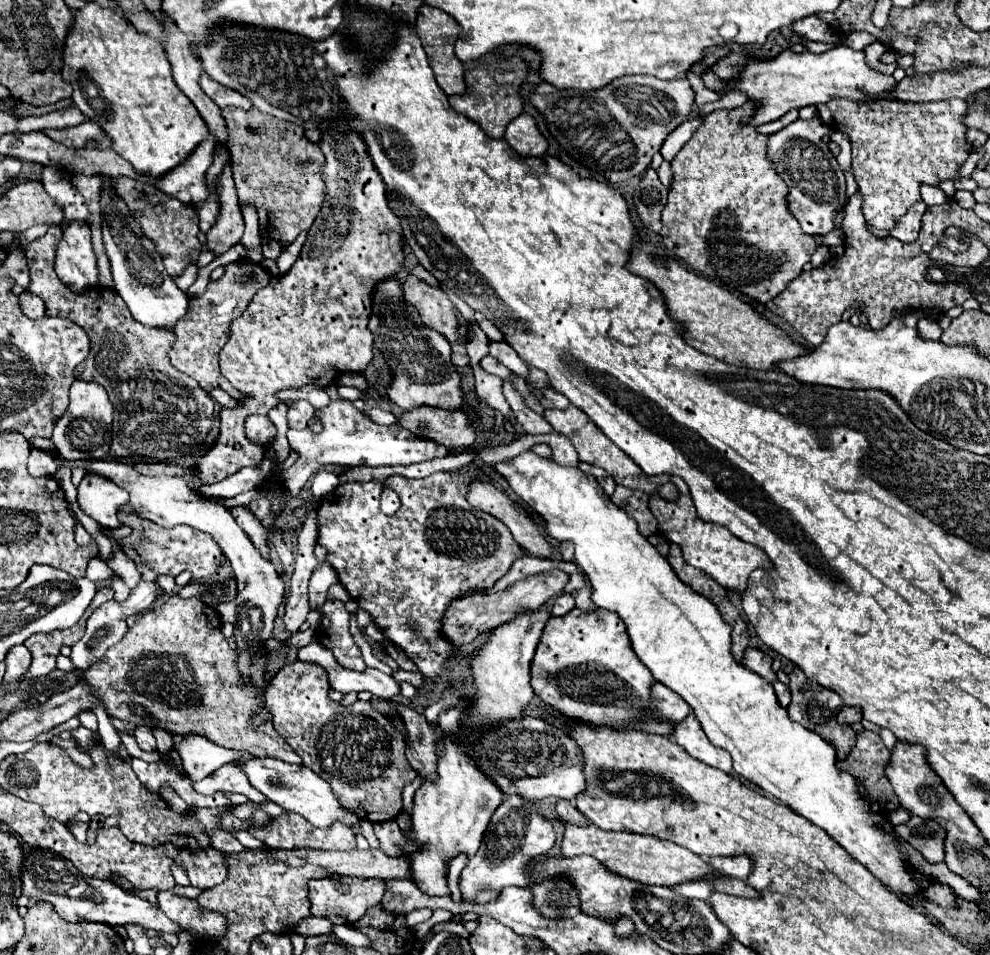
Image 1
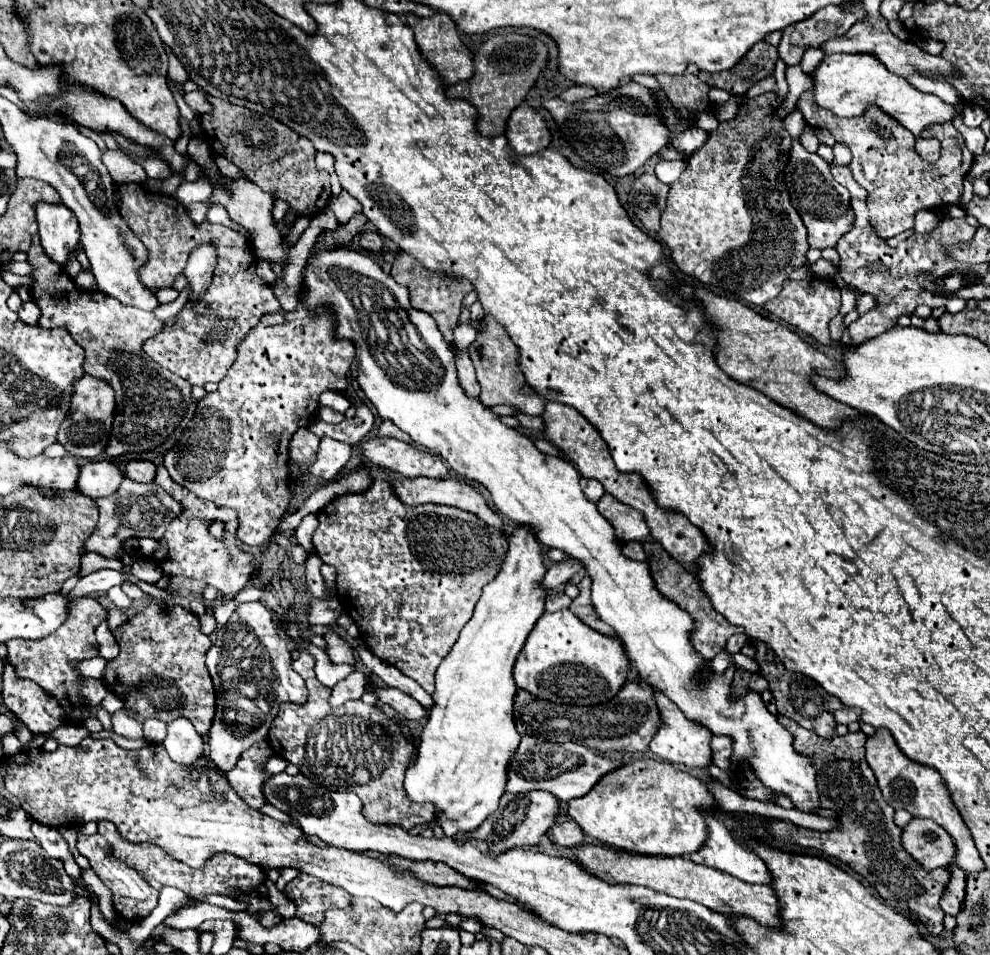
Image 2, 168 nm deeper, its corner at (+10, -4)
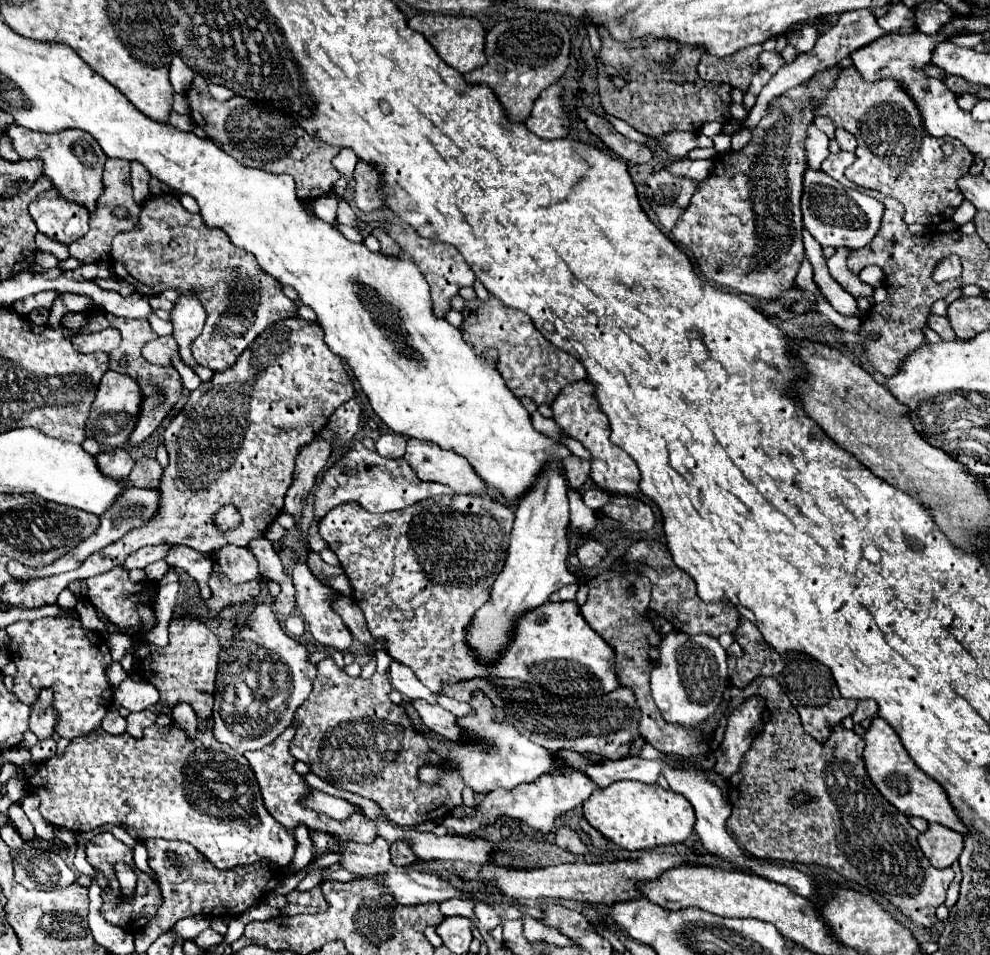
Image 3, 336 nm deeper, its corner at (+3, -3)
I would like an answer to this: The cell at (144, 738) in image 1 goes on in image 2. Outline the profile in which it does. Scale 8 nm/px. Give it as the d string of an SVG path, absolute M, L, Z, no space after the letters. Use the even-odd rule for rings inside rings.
M119 710L111 716L111 730L123 738L143 738L141 720L131 716L127 710Z

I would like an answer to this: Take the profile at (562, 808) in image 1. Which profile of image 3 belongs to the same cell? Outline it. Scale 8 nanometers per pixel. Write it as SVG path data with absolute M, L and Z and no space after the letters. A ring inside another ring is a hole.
M564 825L564 827L560 827L560 829L556 831L554 841L556 841L556 845L566 847L566 849L572 851L572 853L588 853L588 849L586 849L586 845L582 843L580 835L578 835L572 827L568 827L568 825Z

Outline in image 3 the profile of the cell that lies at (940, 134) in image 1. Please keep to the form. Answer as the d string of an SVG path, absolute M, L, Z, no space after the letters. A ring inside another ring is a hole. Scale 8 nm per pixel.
M848 67L840 71L836 85L832 91L828 91L828 97L814 109L816 117L830 117L834 121L836 129L846 129L852 133L858 141L856 147L856 161L846 169L846 177L854 181L860 187L880 191L888 197L898 199L906 213L904 213L904 223L920 223L920 225L930 225L942 219L950 219L950 215L962 205L964 195L958 191L958 179L968 173L974 155L966 149L966 145L958 139L936 139L926 133L926 129L920 123L920 113L916 105L910 101L910 97L902 91L900 83L894 79L882 79L876 83L868 83L860 77L860 73L854 67ZM950 143L954 145L954 153L950 157L942 157L942 145Z

